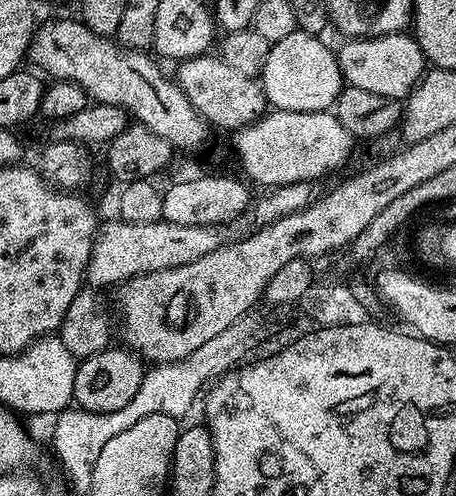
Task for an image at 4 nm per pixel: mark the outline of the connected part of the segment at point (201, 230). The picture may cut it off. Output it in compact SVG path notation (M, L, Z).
M114 220L114 250L110 250L110 238L104 236L106 242L100 244L100 250L92 252L85 281L94 288L114 286L117 282L118 285L125 284L137 274L160 272L164 268L180 268L180 264L192 264L192 260L200 260L208 256L208 252L216 252L216 248L225 246L228 241L226 232L226 226L172 224L165 220L152 224L132 224Z

